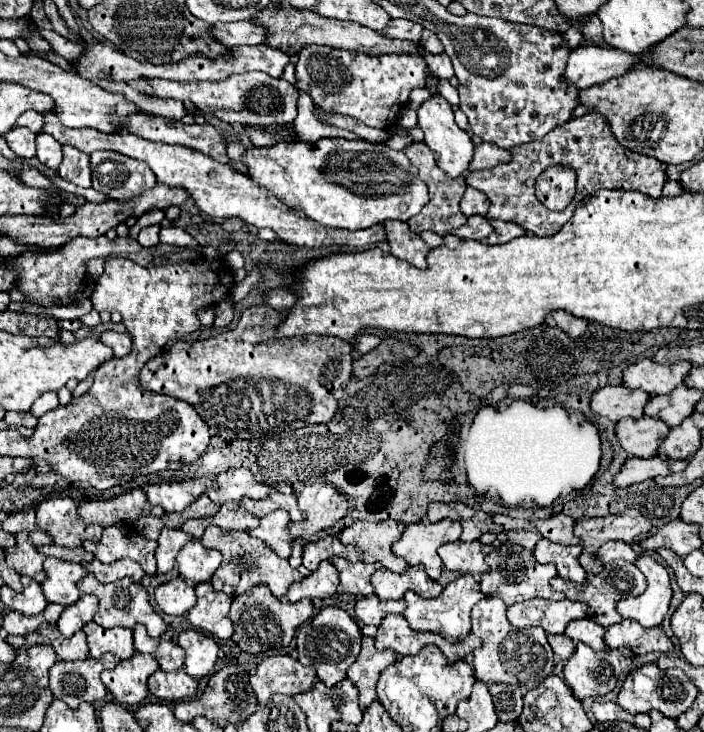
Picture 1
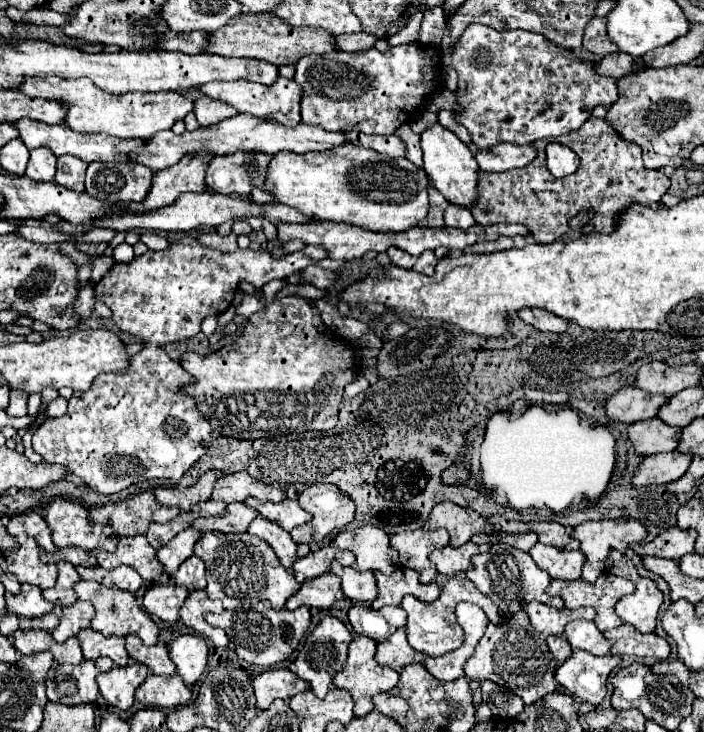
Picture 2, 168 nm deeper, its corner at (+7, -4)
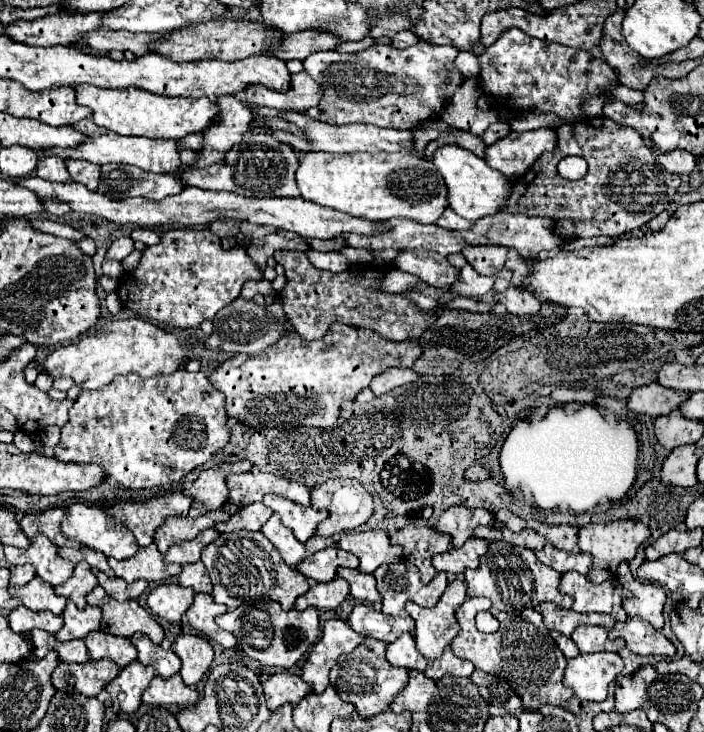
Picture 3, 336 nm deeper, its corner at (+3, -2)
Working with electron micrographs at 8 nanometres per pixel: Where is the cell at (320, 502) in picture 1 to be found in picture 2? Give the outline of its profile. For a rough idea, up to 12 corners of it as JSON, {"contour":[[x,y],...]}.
{"contour":[[313,485],[299,505],[313,519],[291,531],[295,543],[319,543],[355,517],[335,485]]}

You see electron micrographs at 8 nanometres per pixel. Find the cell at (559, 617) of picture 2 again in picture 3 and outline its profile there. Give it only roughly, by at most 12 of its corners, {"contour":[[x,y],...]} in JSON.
{"contour":[[555,603],[535,609],[549,631],[571,635],[579,625],[613,629],[615,617],[575,613]]}

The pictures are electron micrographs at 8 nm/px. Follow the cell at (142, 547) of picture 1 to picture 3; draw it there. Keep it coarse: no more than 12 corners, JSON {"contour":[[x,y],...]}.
{"contour":[[157,545],[139,547],[125,561],[109,559],[109,567],[127,583],[145,579],[159,583],[181,573],[167,565]]}

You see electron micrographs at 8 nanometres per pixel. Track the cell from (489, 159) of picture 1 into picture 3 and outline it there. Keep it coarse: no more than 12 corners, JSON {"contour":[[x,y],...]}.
{"contour":[[555,129],[511,131],[487,147],[487,165],[521,177],[557,145]]}

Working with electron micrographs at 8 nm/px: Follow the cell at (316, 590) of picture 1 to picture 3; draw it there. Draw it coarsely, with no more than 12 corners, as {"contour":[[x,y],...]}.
{"contour":[[343,579],[313,585],[295,609],[337,609],[349,595]]}

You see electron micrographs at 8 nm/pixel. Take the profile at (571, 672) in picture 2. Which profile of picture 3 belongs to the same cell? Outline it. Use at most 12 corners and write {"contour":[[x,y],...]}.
{"contour":[[617,653],[567,661],[563,685],[583,701],[605,701],[623,671]]}

